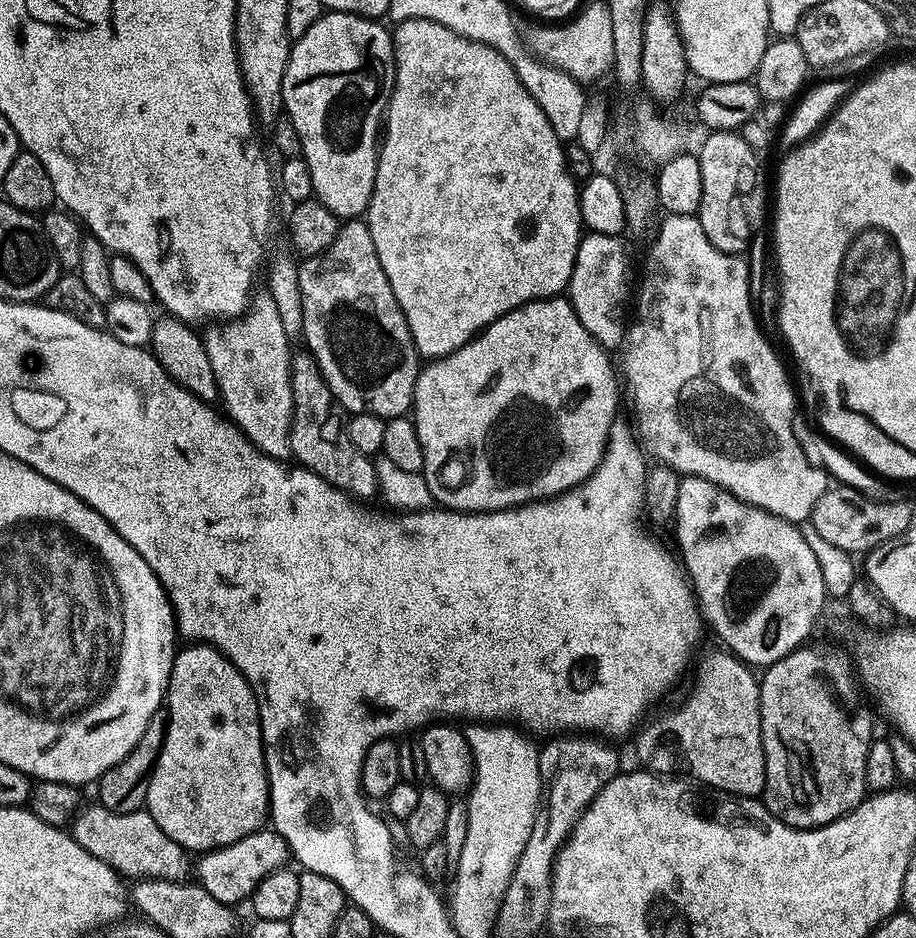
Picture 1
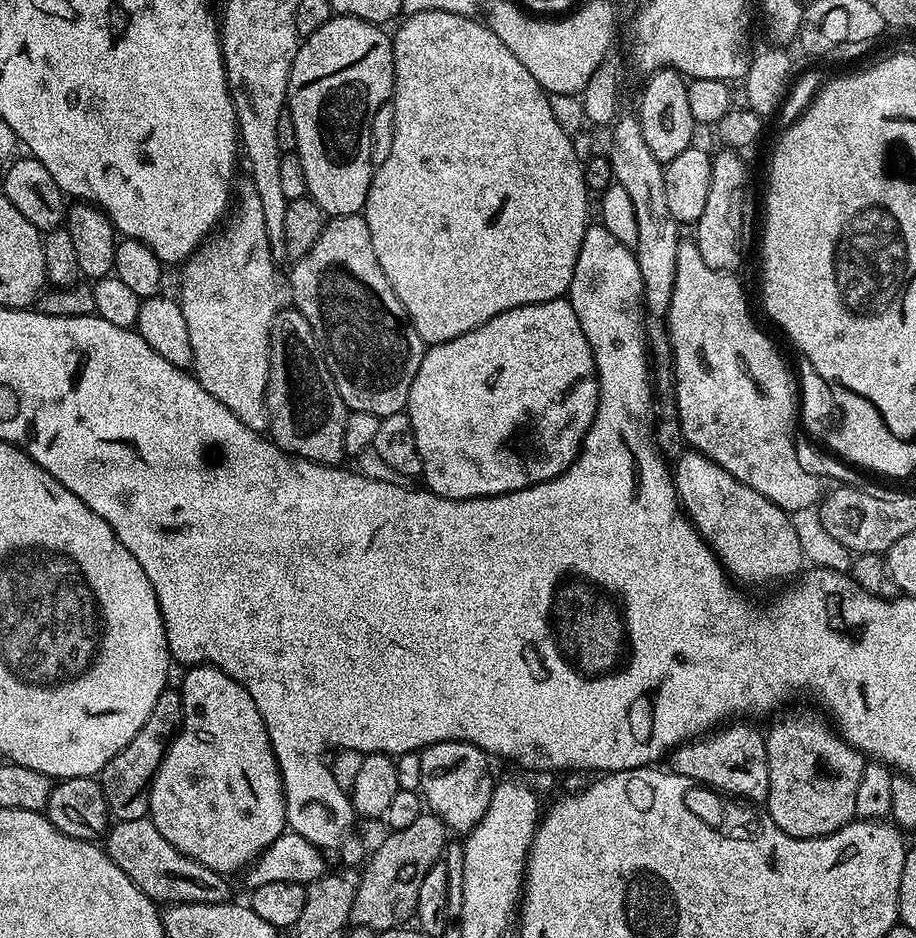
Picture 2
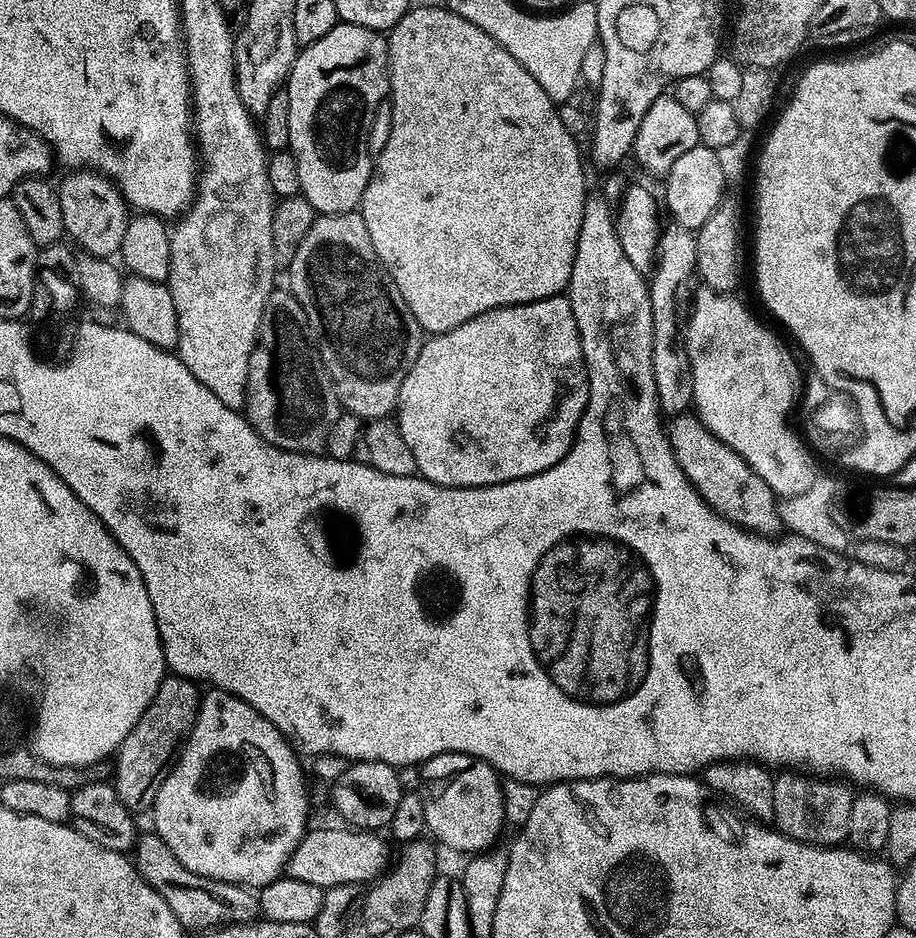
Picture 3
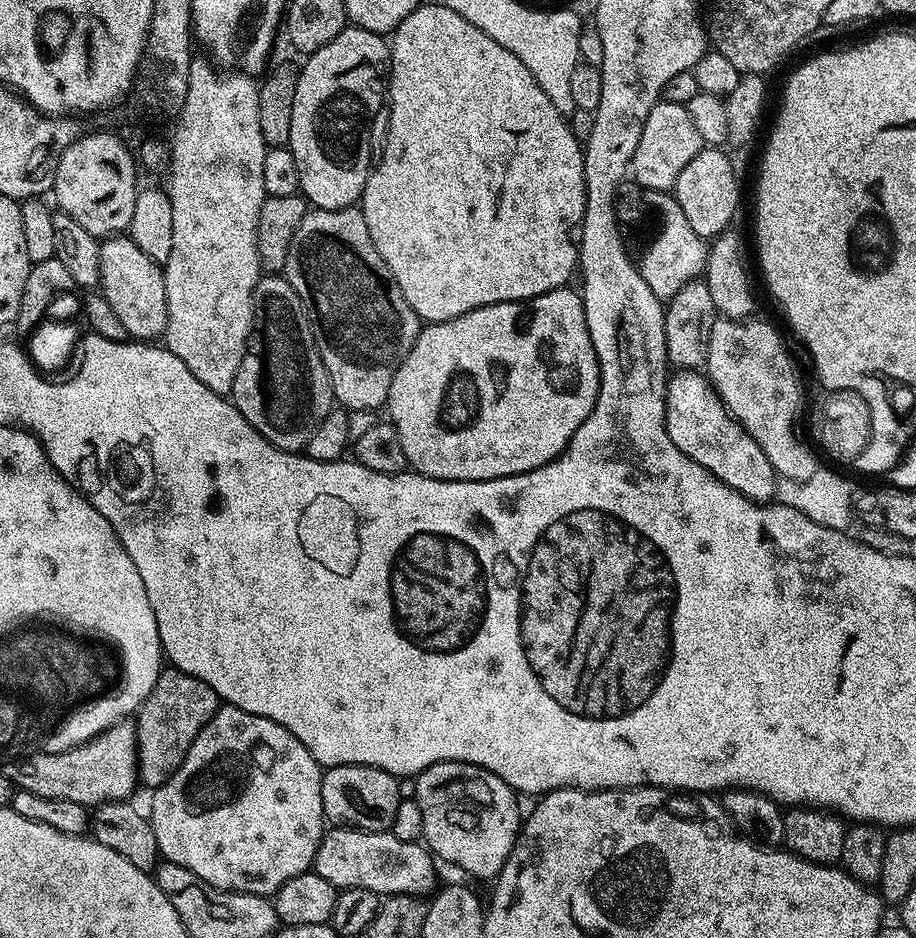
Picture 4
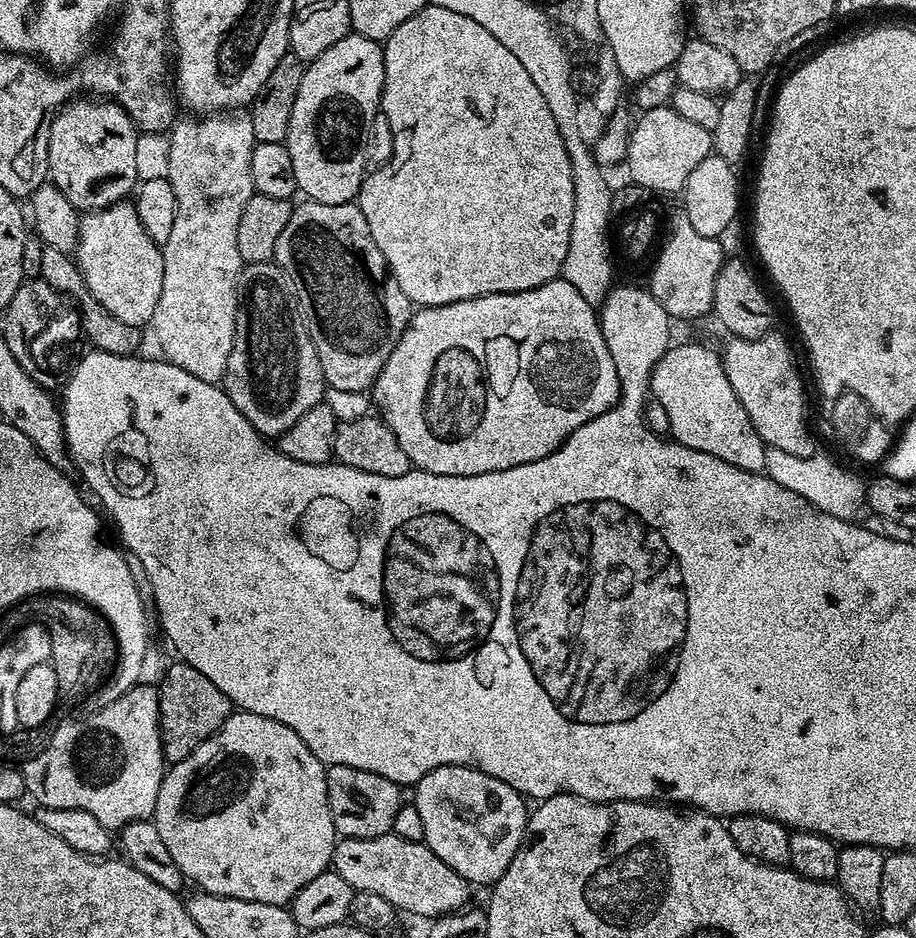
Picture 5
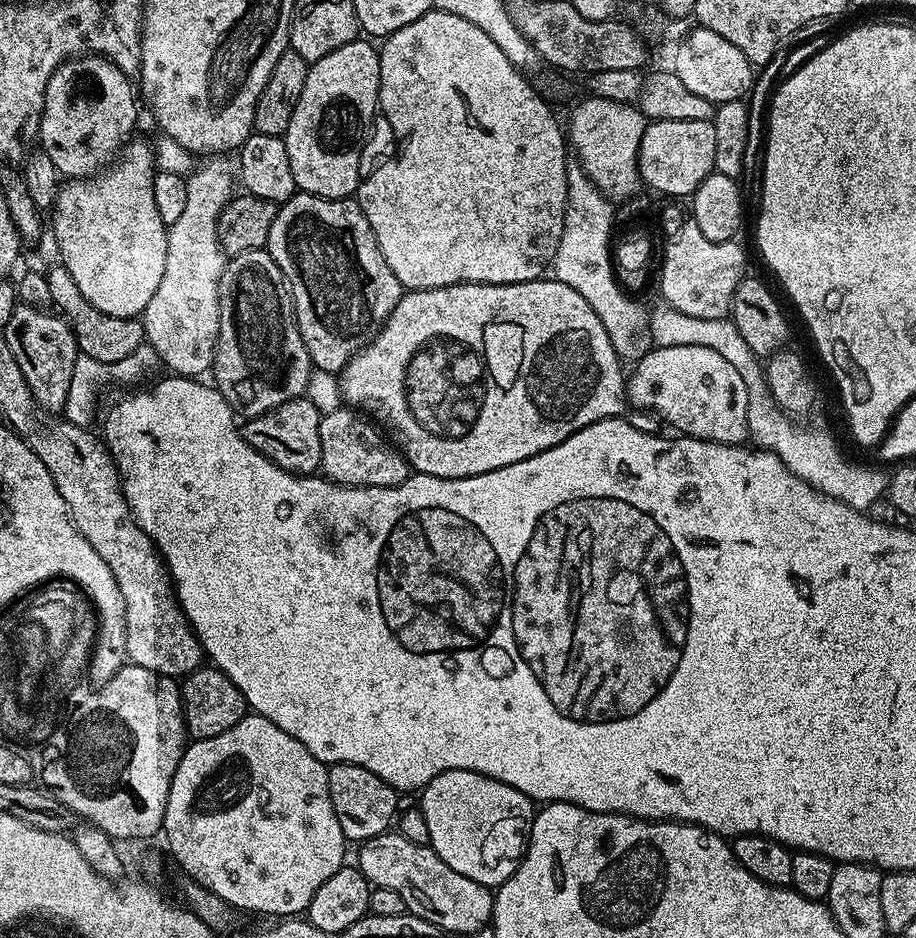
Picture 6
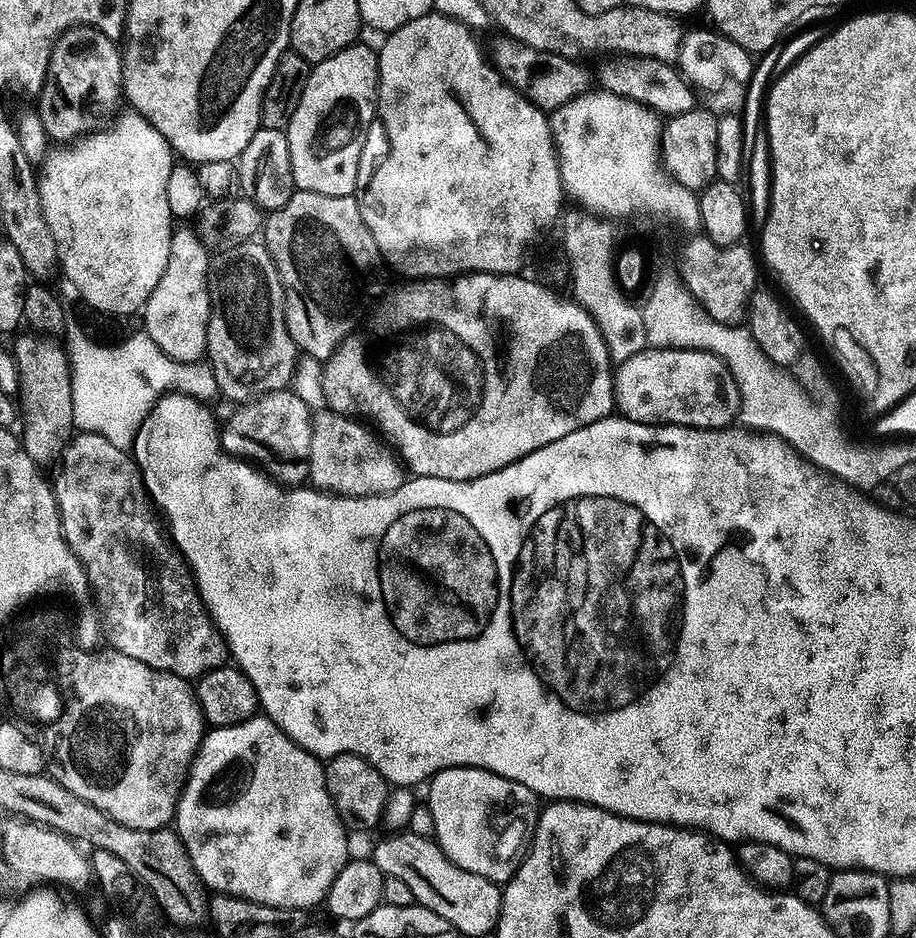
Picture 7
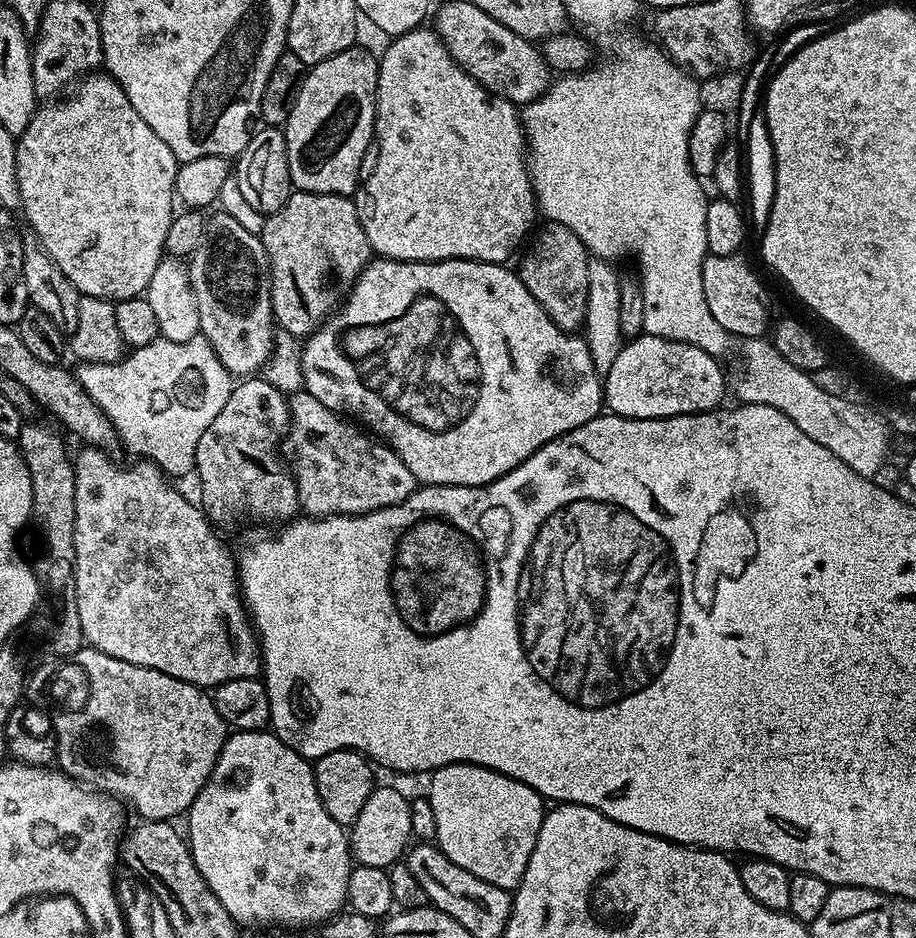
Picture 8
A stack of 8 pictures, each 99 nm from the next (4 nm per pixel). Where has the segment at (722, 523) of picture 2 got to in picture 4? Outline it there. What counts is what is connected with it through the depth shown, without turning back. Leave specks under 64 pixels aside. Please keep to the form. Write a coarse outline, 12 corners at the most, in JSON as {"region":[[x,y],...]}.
{"region":[[700,370],[662,392],[670,442],[738,494],[776,495],[762,446]]}

